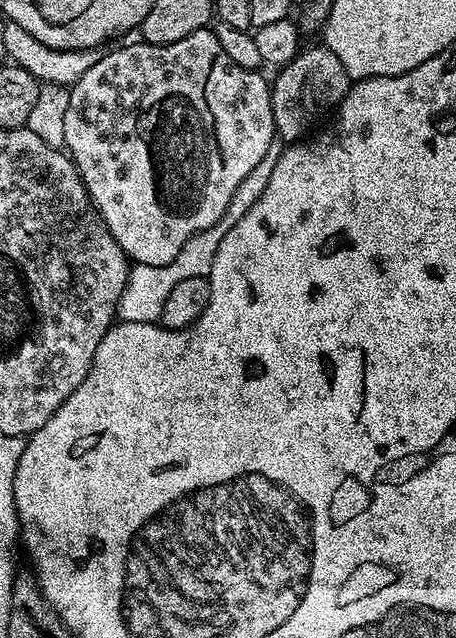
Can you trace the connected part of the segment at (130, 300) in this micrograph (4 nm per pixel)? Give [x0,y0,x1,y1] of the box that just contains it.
[116,137,287,322]

